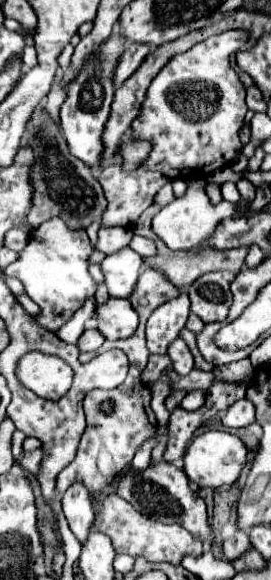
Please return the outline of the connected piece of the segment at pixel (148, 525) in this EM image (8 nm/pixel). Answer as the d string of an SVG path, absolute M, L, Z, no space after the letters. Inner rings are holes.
M106 494L100 502L102 506L96 512L94 528L110 536L116 554L144 556L148 562L170 562L170 564L180 564L186 554L194 556L202 554L202 542L194 540L194 536L190 536L190 532L186 532L186 528L182 528L180 524L162 524L150 520L148 516L134 510L132 504L122 500L118 494Z

